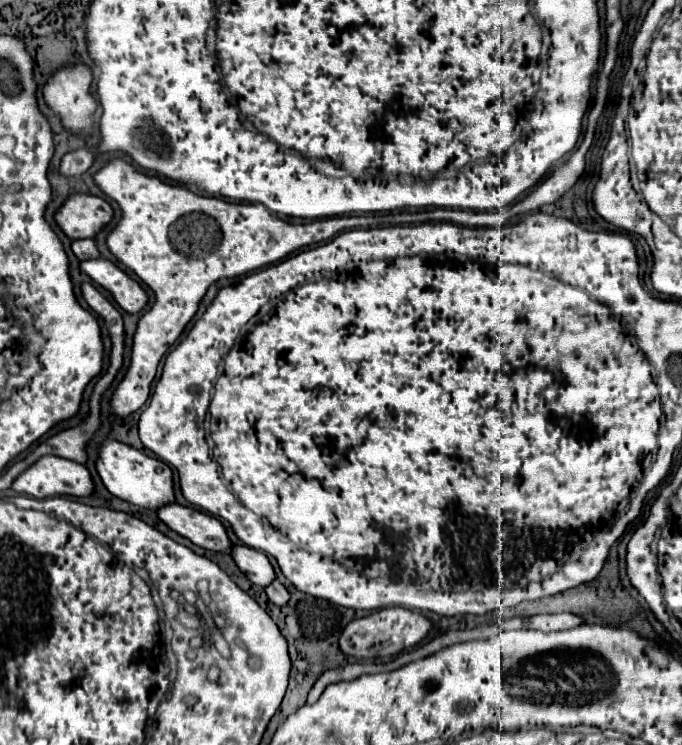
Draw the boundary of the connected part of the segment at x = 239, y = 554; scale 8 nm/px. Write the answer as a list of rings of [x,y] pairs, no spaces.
[[[234,544],[230,548],[230,554],[232,554],[236,566],[248,576],[248,580],[252,584],[258,584],[264,588],[276,578],[274,568],[264,552],[258,552],[258,550],[242,546],[242,544]]]

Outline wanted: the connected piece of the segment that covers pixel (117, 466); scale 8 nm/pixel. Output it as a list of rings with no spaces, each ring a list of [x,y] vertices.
[[[104,440],[98,448],[98,458],[96,458],[96,470],[98,476],[102,478],[104,486],[118,498],[156,510],[164,504],[174,502],[174,490],[172,490],[172,470],[168,468],[166,462],[160,458],[152,458],[144,454],[142,450],[136,450],[128,444],[122,444],[118,440]]]

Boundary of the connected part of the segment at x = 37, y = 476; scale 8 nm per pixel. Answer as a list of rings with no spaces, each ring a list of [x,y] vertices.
[[[42,456],[12,482],[12,490],[34,498],[60,494],[88,496],[92,494],[92,488],[94,486],[86,466],[58,456]]]

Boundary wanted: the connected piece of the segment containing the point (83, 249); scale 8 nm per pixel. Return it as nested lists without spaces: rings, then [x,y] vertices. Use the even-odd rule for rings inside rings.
[[[86,238],[86,240],[74,240],[72,242],[72,252],[78,260],[88,260],[88,258],[98,258],[96,242]]]

